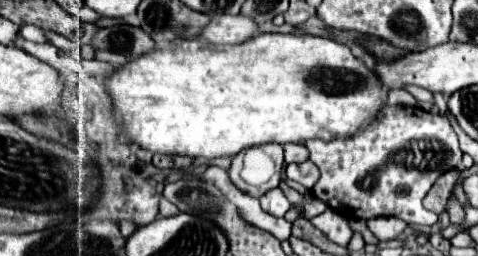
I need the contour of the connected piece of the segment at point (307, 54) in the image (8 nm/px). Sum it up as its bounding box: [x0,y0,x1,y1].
[106,33,388,159]

